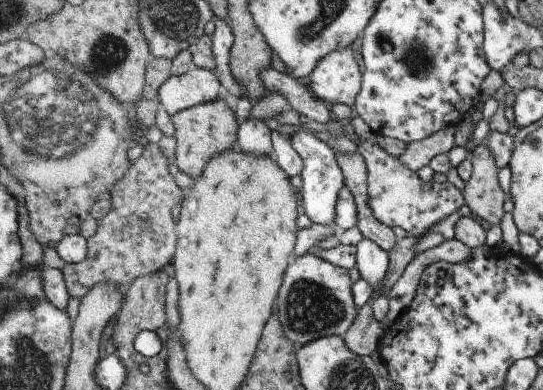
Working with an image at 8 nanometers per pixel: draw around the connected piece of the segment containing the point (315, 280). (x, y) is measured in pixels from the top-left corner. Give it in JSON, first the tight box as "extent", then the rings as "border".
{"extent":[276,253,359,347],"border":[[[312,253],[294,257],[284,274],[276,304],[284,334],[297,347],[326,336],[344,337],[353,327],[359,312],[348,270]]]}

